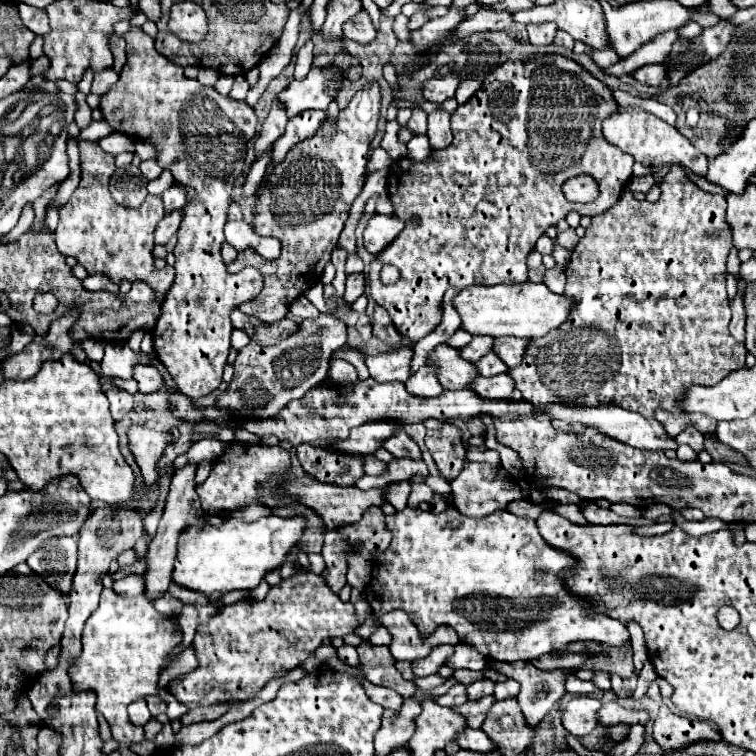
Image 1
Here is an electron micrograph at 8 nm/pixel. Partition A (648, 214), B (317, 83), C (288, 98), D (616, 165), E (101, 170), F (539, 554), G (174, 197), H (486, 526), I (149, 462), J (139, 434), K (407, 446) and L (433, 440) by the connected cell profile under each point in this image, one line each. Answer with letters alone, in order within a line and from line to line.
A
B C
D
E
F H
G
I J
K
L

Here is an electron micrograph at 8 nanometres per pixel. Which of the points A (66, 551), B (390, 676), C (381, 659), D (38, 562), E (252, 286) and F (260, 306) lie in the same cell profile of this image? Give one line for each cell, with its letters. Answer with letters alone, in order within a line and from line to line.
A D
B C
E
F

